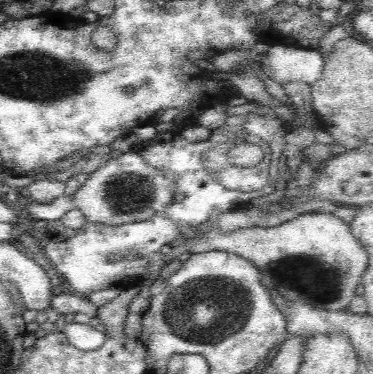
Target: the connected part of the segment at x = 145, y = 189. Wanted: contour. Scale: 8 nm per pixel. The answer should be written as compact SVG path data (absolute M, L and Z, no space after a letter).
M136 149L123 153L91 172L79 190L73 194L72 203L85 217L86 222L121 226L143 222L163 214L175 202L175 177L173 173L149 165Z

